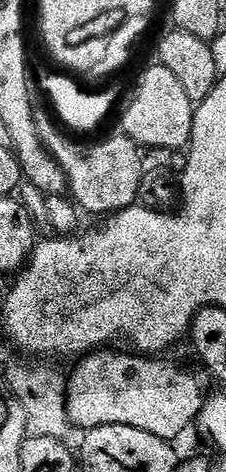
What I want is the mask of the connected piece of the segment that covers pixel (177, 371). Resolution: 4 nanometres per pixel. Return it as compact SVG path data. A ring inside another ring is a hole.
M94 351L78 360L76 362L77 370L74 371L73 377L68 378L67 384L69 386L69 419L74 426L77 425L81 431L88 431L95 427L103 427L104 425L126 425L127 427L139 427L139 431L148 431L151 435L159 435L159 439L168 441L170 443L176 442L176 437L181 437L189 428L193 429L195 422L198 420L201 408L204 407L207 398L205 392L205 385L193 373L188 373L185 369L180 369L177 365L172 365L169 361L161 361L165 359L158 359L153 355L134 355L129 353L109 353L113 351Z

